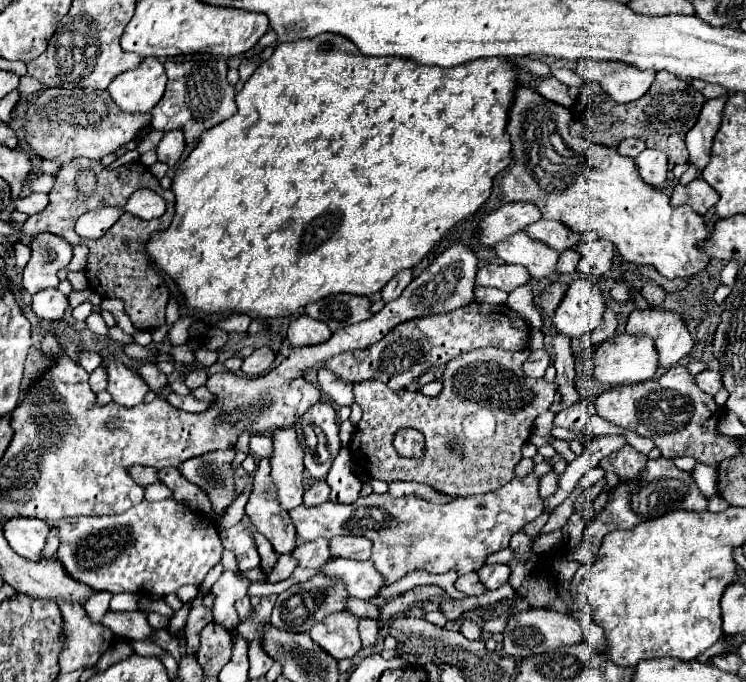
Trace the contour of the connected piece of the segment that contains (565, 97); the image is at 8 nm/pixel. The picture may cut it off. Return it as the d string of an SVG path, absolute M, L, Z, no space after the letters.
M554 77L546 79L538 87L538 93L542 97L546 97L548 101L552 101L552 103L562 103L566 109L572 109L572 105L574 105L574 97L568 95L568 87L564 83L560 83L558 79L554 79Z

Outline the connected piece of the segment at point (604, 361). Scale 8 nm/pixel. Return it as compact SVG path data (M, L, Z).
M616 335L610 341L604 341L594 355L596 367L596 379L608 387L616 387L616 385L632 385L632 383L642 383L642 381L650 381L656 377L658 371L658 357L656 357L656 347L652 337L648 335Z

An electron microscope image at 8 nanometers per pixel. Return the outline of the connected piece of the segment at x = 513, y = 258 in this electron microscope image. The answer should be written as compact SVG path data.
M524 231L494 245L492 251L504 263L524 265L534 279L544 279L552 275L558 261L558 253L554 249L548 249L548 245L544 245L542 241L528 237L528 233Z

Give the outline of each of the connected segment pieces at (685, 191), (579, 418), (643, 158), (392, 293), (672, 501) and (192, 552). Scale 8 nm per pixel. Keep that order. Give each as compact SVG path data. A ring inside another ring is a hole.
M696 177L688 185L678 183L672 191L670 203L672 203L672 207L690 205L696 213L706 215L718 203L718 193L702 177Z
M584 399L570 409L562 409L554 417L556 427L566 427L570 431L584 431L586 423L588 423L588 403Z
M644 149L636 159L634 159L636 167L638 167L638 177L652 185L652 187L660 187L666 181L666 155L656 151L656 149Z
M412 269L400 271L392 281L388 281L388 285L382 289L382 301L388 303L392 299L398 299L400 293L404 291L404 287L412 281Z
M658 459L658 461L648 461L644 473L640 473L640 477L636 477L636 481L622 481L616 487L612 487L608 491L608 501L606 501L606 509L602 509L600 513L594 515L594 519L586 525L584 529L584 539L580 543L578 549L574 549L572 553L564 553L564 551L556 551L558 559L568 559L568 561L578 561L578 563L594 563L602 537L614 529L620 527L636 527L638 523L646 521L646 519L654 519L660 517L672 509L686 509L686 511L706 511L708 507L708 499L702 495L702 491L696 487L694 479L690 473L680 471L674 467L674 463L670 459Z
M166 499L166 501L142 501L122 515L106 517L72 517L68 521L58 521L52 527L58 529L60 547L56 559L62 563L64 571L96 591L110 593L150 593L150 595L170 595L176 593L182 585L194 583L200 585L206 573L220 563L222 541L218 537L218 527L212 517L204 517L188 509L184 503Z

